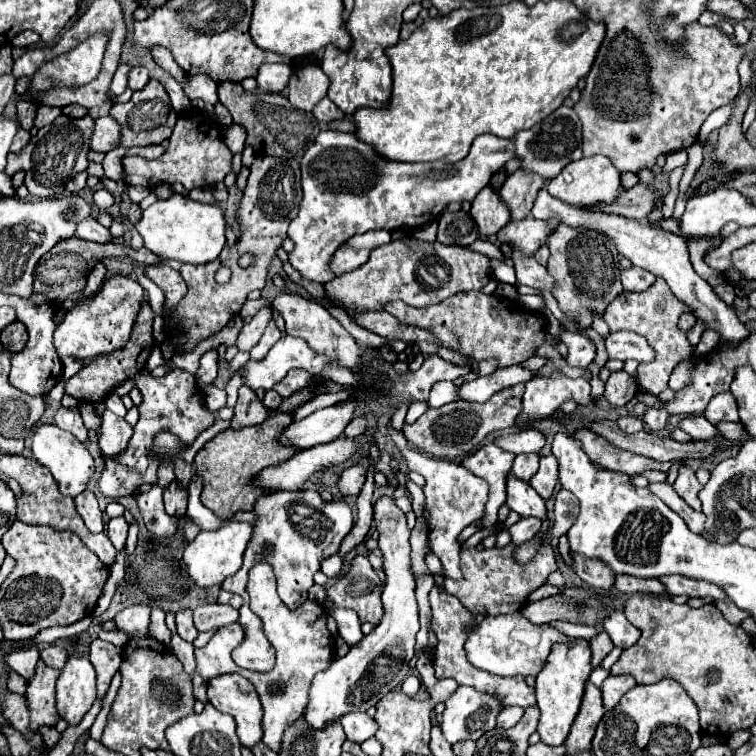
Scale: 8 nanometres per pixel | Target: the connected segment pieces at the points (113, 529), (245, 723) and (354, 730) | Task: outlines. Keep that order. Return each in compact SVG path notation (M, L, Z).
M115 517L115 519L111 519L109 525L107 525L107 535L109 535L109 539L111 539L111 543L113 543L113 547L115 547L117 551L121 551L121 549L125 547L127 527L129 527L129 525L127 525L125 517Z
M221 675L207 683L209 703L235 717L237 735L243 747L255 747L263 737L263 711L253 685L241 675Z
M347 713L341 717L341 725L343 725L343 731L347 735L349 741L355 741L355 743L363 743L367 741L369 737L375 735L377 731L377 723L373 717L369 717L367 713Z

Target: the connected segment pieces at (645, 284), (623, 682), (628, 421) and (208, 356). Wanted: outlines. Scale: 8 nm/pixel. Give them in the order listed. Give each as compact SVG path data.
M631 267L631 269L623 269L621 271L621 283L625 291L645 291L649 289L651 283L655 283L655 275L641 269L641 267Z
M609 675L603 685L601 685L601 691L603 691L603 707L605 709L613 709L621 697L633 689L637 683L631 675Z
M625 415L625 417L619 417L617 419L617 425L625 431L625 433L637 433L643 429L643 421L637 419L635 415Z
M207 351L201 357L201 367L197 371L197 379L203 385L213 385L217 377L217 351Z

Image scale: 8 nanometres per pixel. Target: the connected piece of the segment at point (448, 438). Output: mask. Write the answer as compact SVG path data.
M515 385L499 391L485 403L465 403L455 401L439 409L427 409L415 423L403 425L405 439L421 453L427 453L437 459L461 459L471 455L491 433L513 427L517 415L521 413L521 397L525 385Z

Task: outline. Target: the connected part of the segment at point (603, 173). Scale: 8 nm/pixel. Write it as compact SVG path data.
M595 155L595 157L583 157L579 161L569 163L567 167L563 167L563 171L549 181L547 185L549 193L555 195L557 199L571 203L571 205L603 205L603 203L613 203L619 193L623 191L621 185L621 173L613 167L613 163L609 159L605 159L603 155Z

